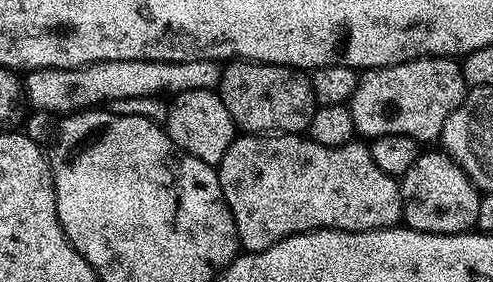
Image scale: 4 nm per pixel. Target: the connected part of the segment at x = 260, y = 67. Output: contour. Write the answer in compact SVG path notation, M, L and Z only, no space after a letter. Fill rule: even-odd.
M230 61L222 67L222 76L216 90L235 128L246 133L302 133L309 128L314 116L316 104L312 85L301 70L293 67L278 67L275 63Z

